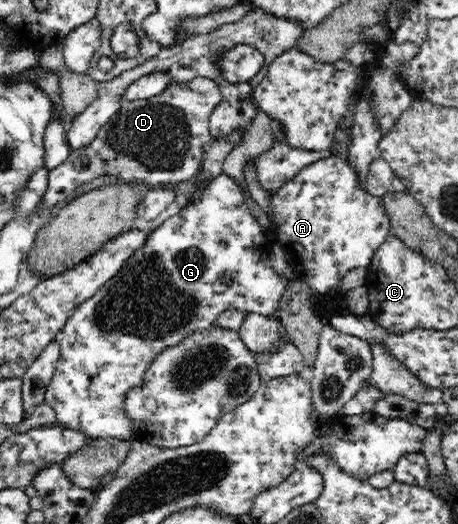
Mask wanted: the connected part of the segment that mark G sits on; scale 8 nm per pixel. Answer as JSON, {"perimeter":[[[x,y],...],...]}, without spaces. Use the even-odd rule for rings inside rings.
{"perimeter":[[[224,173],[210,181],[203,189],[196,190],[190,202],[184,206],[180,206],[178,214],[168,218],[160,226],[152,230],[152,233],[148,236],[146,245],[134,252],[134,255],[126,262],[125,268],[110,281],[106,282],[102,288],[98,288],[92,298],[80,304],[65,322],[63,329],[57,334],[56,339],[60,343],[61,350],[60,356],[56,372],[54,372],[52,381],[46,387],[45,392],[45,403],[55,410],[57,422],[72,430],[82,431],[82,433],[86,434],[86,437],[134,440],[133,422],[125,413],[125,396],[132,387],[142,384],[144,374],[150,368],[150,363],[154,360],[155,356],[158,356],[166,347],[178,344],[191,332],[205,331],[212,328],[214,320],[226,310],[235,309],[267,317],[270,313],[279,310],[287,282],[270,267],[270,254],[272,254],[273,245],[267,242],[267,234],[263,234],[263,232],[258,221],[250,215],[250,211],[246,207],[244,193],[242,193],[239,184]]]}

